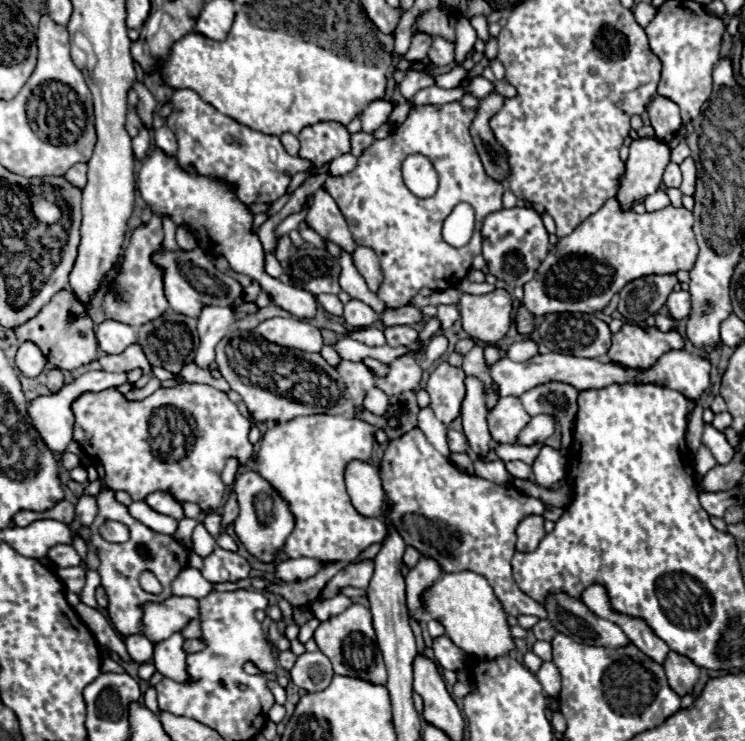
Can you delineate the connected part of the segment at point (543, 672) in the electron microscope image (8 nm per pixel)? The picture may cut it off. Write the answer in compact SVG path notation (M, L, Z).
M542 662L538 670L538 680L548 696L556 698L560 694L560 672L554 662Z

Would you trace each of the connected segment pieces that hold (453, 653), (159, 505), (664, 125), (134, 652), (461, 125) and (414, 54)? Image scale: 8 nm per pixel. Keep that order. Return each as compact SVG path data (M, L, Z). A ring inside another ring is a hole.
M446 634L434 638L432 650L444 670L458 670L464 664L464 650L460 650Z
M152 492L146 496L144 500L152 510L160 512L160 514L166 514L166 516L172 516L176 520L182 520L184 518L184 512L182 512L182 504L176 502L168 492Z
M654 96L654 100L648 106L648 116L650 116L650 124L656 132L656 140L670 144L682 126L678 104L674 104L668 98Z
M144 634L128 636L128 638L124 638L124 644L126 644L128 654L130 654L130 658L132 658L134 662L144 664L144 662L150 662L150 660L152 660L154 646L152 646L152 642L150 642Z
M460 102L442 106L416 106L388 138L376 140L368 150L364 150L358 166L350 174L329 176L324 184L346 218L356 244L368 246L378 254L384 272L384 282L378 290L378 296L390 308L406 306L422 286L432 290L446 290L448 286L456 288L460 278L468 274L472 258L482 252L480 228L484 218L502 210L504 186L486 176L480 164L470 136L472 116L476 116L476 108L466 110ZM410 154L428 156L436 172L440 172L440 186L434 196L414 196L400 178L400 166ZM458 202L468 202L472 208L476 208L476 230L468 246L452 248L442 240L440 230L442 222Z
M416 32L414 38L412 38L412 44L408 48L408 52L404 54L404 58L406 60L414 60L414 58L420 58L420 56L426 56L426 52L430 48L430 42L432 42L432 36L430 34Z

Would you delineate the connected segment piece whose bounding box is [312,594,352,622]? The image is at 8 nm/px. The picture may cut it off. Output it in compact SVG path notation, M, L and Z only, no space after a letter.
M338 594L338 596L330 598L330 600L314 602L314 604L312 604L312 610L314 610L314 616L316 616L320 622L324 622L324 620L328 620L328 618L338 616L340 612L344 612L350 604L352 604L352 600L350 600L348 596Z

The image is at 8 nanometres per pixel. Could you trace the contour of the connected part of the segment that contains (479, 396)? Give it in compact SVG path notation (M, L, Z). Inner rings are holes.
M466 376L464 384L466 384L466 396L460 410L464 434L470 442L470 448L478 456L486 456L486 452L490 450L492 436L486 424L488 410L484 404L484 384L476 376Z

